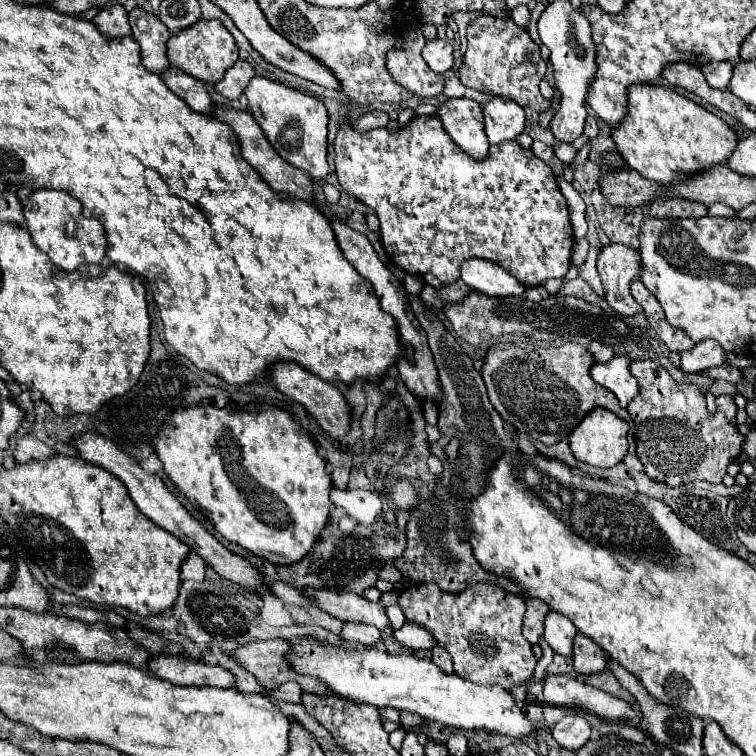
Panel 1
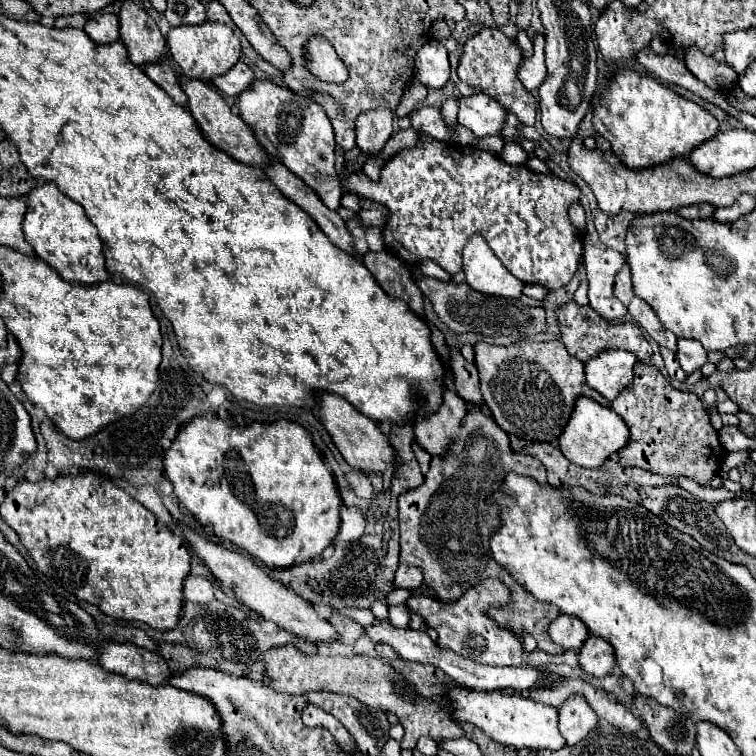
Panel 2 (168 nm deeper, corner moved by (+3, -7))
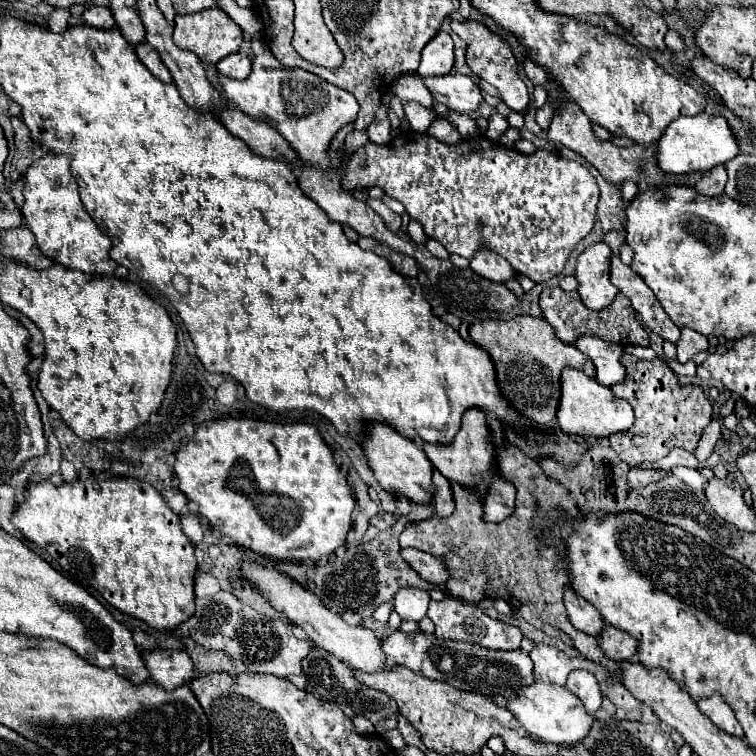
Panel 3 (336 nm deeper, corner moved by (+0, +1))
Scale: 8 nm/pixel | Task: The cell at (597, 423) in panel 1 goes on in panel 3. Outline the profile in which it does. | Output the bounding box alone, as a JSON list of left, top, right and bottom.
[556,369,634,437]

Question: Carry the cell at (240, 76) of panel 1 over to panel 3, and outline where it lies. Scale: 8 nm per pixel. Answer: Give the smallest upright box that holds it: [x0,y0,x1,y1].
[216,53,252,79]

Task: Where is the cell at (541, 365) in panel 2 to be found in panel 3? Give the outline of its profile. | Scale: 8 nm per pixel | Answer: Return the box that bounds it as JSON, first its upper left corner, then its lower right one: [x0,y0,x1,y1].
[468,315,596,427]

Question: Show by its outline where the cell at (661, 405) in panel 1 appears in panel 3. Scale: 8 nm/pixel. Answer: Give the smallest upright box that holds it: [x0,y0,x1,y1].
[610,353,712,467]

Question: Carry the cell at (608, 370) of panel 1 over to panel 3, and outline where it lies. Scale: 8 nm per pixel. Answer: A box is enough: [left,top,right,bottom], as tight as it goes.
[574,335,624,387]

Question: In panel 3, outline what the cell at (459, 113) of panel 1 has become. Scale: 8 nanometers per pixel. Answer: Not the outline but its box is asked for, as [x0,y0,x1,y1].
[404,103,436,133]

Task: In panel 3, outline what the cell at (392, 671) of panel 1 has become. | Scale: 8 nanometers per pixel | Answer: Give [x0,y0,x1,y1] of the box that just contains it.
[508,679,596,745]

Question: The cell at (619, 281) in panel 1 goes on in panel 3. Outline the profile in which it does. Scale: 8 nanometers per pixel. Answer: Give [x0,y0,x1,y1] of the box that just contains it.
[574,243,618,309]

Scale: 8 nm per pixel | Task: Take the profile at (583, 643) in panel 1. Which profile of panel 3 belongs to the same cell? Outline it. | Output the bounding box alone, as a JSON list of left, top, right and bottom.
[598,625,638,661]

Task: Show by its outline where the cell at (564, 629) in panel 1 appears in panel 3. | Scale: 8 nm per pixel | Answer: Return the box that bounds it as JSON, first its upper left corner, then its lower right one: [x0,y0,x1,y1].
[564,581,604,635]

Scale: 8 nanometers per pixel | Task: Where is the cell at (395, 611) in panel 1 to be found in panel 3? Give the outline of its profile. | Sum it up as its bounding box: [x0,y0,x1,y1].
[394,587,430,621]

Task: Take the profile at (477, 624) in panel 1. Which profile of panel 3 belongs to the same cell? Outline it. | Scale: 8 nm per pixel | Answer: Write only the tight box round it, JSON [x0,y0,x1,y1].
[428,597,522,649]

